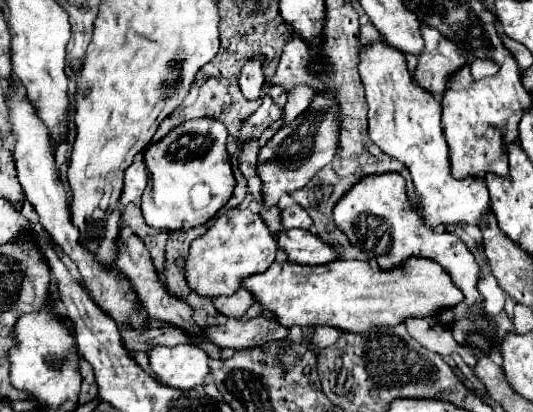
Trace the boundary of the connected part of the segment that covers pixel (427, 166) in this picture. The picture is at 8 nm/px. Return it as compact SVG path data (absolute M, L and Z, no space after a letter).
M385 42L361 48L359 74L369 104L369 136L385 154L407 166L413 178L415 204L427 228L453 224L481 224L491 214L491 200L481 178L453 178L447 142L441 128L441 104L423 88L415 88L405 56Z

